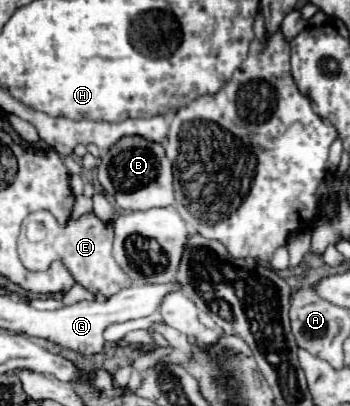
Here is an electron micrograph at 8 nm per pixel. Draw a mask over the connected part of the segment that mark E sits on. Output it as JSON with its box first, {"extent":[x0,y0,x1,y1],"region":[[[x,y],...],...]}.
{"extent":[18,211,130,297],"region":[[[36,211],[22,223],[18,237],[18,255],[28,271],[46,271],[54,259],[62,259],[74,279],[90,293],[110,297],[124,287],[130,287],[128,275],[116,265],[112,257],[112,223],[102,223],[94,215],[84,215],[78,221],[70,219],[64,227],[48,211]]]}

